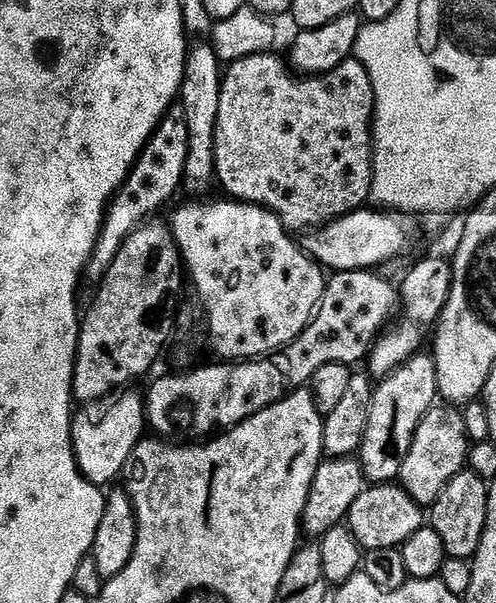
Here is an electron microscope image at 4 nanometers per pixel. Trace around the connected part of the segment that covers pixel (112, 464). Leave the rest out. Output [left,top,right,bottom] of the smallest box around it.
[70,390,148,486]

